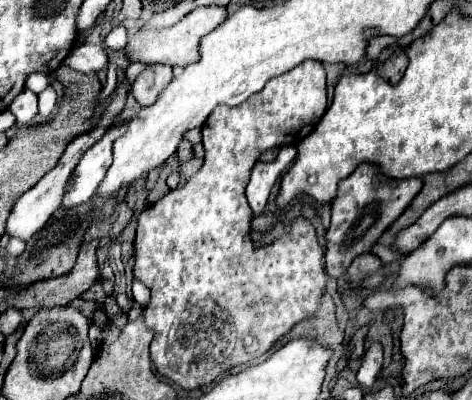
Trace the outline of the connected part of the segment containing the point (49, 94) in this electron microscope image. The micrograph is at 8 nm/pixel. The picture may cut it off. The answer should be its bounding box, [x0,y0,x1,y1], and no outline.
[38,87,56,119]

